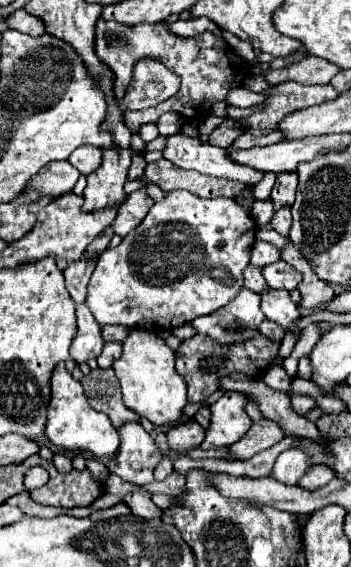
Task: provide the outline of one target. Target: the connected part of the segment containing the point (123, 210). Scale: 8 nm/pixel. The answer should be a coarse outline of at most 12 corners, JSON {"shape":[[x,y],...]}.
{"shape":[[148,181],[130,193],[110,225],[126,237],[154,205],[146,193]]}

